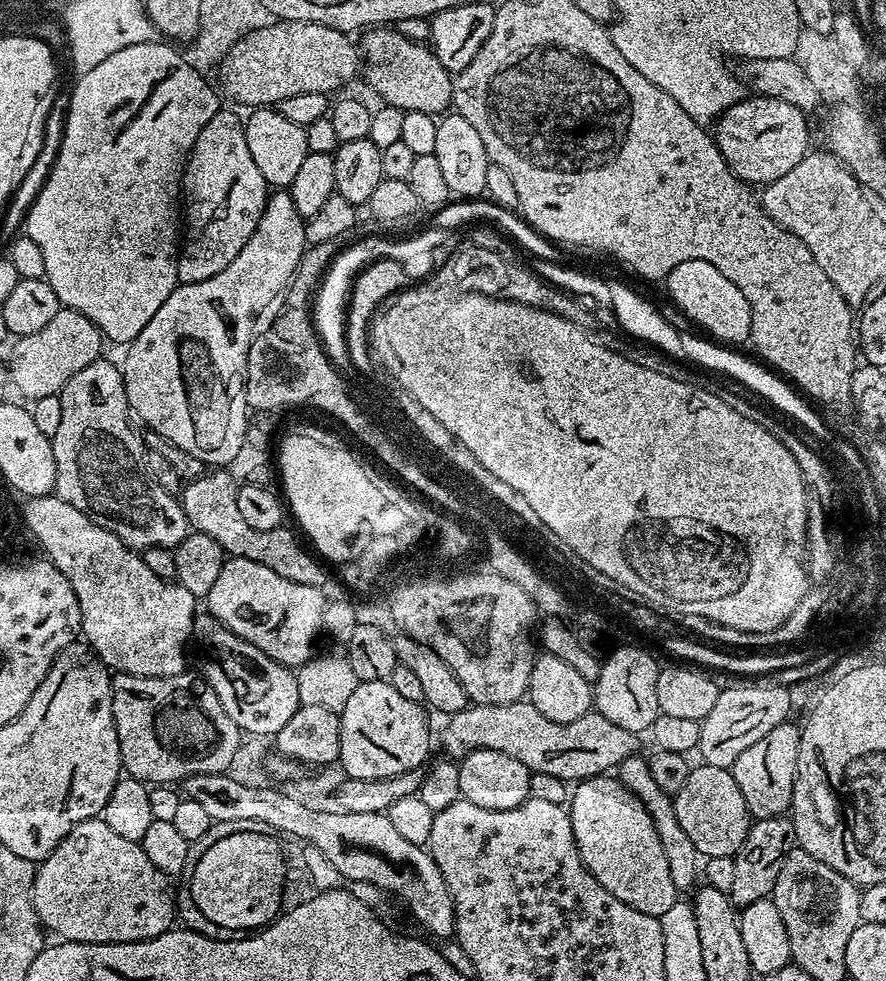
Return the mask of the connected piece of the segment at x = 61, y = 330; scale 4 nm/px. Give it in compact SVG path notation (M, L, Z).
M63 306L34 334L26 334L15 341L12 348L12 364L7 365L10 384L17 388L25 401L31 402L38 398L46 398L59 393L60 387L68 381L82 366L90 366L90 362L101 359L100 344L102 337L100 331L78 310Z

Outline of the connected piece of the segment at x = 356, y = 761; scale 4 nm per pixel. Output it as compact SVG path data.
M366 680L357 683L354 694L350 694L339 713L342 750L338 764L349 780L381 780L401 776L406 774L406 770L420 768L428 756L428 747L432 744L432 732L428 729L429 713L421 705L402 698L402 694L398 694L398 690L394 690L392 683L387 680Z

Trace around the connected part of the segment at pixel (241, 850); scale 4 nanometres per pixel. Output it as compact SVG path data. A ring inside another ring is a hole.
M229 831L226 838L218 838L218 842L198 858L198 866L190 869L190 875L190 891L198 910L220 928L259 930L281 915L282 910L276 905L276 900L280 900L280 852L276 852L276 844L264 840L264 836Z

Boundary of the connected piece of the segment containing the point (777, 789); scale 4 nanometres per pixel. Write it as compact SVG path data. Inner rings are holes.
M785 722L774 726L766 738L754 742L750 750L738 754L730 771L734 782L738 782L738 790L742 790L749 817L765 820L785 815L791 809L799 745L800 728L792 725L792 722Z

